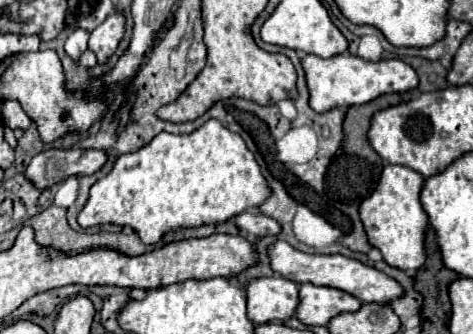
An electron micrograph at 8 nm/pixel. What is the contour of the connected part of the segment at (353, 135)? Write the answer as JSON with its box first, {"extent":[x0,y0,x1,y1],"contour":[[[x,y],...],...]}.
{"extent":[343,93,403,165],"contour":[[[391,93],[391,95],[381,95],[381,97],[373,99],[371,103],[365,103],[365,105],[359,105],[359,107],[351,107],[347,111],[345,125],[343,125],[343,129],[345,129],[343,149],[347,153],[351,153],[351,155],[357,155],[361,159],[371,161],[373,165],[381,165],[381,157],[377,153],[373,155],[373,147],[369,145],[369,139],[367,139],[371,117],[377,111],[393,107],[393,105],[399,105],[399,103],[403,103],[403,97],[397,95],[397,93]]]}

